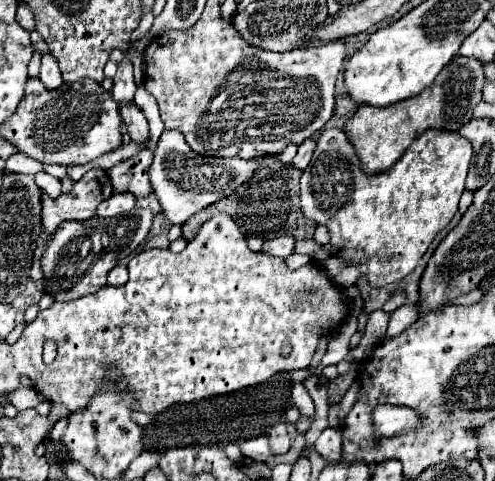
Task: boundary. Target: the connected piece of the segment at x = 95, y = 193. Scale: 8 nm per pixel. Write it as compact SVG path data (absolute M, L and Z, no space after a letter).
M98 168L89 170L69 193L61 193L57 199L51 199L43 189L43 207L41 221L45 235L53 235L59 229L59 223L67 219L87 221L95 215L97 205L111 195L111 185L106 171Z

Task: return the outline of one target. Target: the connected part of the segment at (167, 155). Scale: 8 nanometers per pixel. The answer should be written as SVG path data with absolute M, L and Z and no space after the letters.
M163 131L157 147L153 151L153 163L149 167L149 179L153 193L157 195L163 215L171 223L185 223L193 213L205 209L207 205L227 197L239 185L251 179L251 173L257 169L257 159L217 159L217 157L191 157L191 147L185 143L183 133Z

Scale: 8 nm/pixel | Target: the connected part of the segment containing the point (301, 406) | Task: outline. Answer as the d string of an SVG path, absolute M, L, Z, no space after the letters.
M299 381L293 385L291 389L291 405L297 407L301 411L301 415L313 415L315 407L313 407L313 399L307 393L305 381Z

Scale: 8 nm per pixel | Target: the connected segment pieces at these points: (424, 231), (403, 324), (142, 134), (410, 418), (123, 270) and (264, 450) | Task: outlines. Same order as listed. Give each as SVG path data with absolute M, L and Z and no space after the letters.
M335 127L323 129L323 131L321 131L321 137L319 137L319 141L317 141L313 159L311 159L309 167L307 167L307 169L303 171L303 175L301 175L301 213L303 213L307 219L313 219L315 223L321 223L321 225L325 225L325 227L329 229L329 233L331 233L331 241L329 241L329 243L331 243L331 245L329 245L331 253L337 255L337 257L349 259L351 265L361 265L361 275L365 275L371 285L383 287L383 285L389 285L389 283L397 283L397 281L401 281L405 275L409 275L409 273L415 269L415 265L419 263L421 255L427 251L429 243L433 241L433 237L453 219L453 215L455 215L455 211L457 211L457 205L459 205L459 197L461 197L461 193L463 193L463 189L465 189L465 177L467 177L467 171L469 171L471 157L473 157L473 147L471 147L471 143L467 143L467 139L461 139L461 135L459 135L457 131L451 133L451 131L427 129L423 135L419 135L419 137L411 143L411 147L403 153L403 157L401 157L391 169L387 169L387 171L383 171L383 173L365 173L365 171L361 169L361 161L359 161L357 157L353 157L353 143L349 141L347 133L345 133L343 129L335 129Z
M403 305L397 311L391 313L391 321L389 321L389 329L387 329L387 337L399 335L403 333L407 327L411 327L417 321L417 309L415 305Z
M119 103L119 111L121 111L121 119L127 125L127 131L131 135L133 141L143 141L149 135L149 127L147 127L147 119L143 115L143 111L135 105L135 103Z
M379 405L375 407L373 415L373 439L379 443L381 437L401 435L407 429L417 429L423 417L411 407L395 407L395 405Z
M115 265L107 273L107 283L109 285L123 285L123 283L127 283L127 267L125 265Z
M267 435L261 437L253 437L241 443L241 451L245 457L253 459L253 461L267 461L269 457L273 457L273 451L269 447L269 439Z

